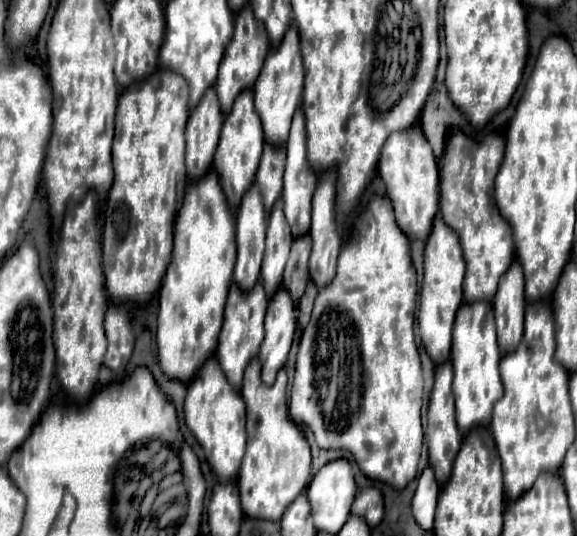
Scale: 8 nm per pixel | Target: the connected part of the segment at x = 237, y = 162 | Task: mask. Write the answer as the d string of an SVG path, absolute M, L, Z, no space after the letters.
M244 89L236 97L232 111L224 117L222 135L220 135L220 141L216 147L216 155L214 155L214 169L218 171L226 199L230 201L230 205L234 209L238 207L242 195L248 191L248 187L254 181L254 175L256 175L256 169L260 163L260 155L262 155L262 145L264 145L264 131L262 131L260 117L254 109L254 95L250 89Z

